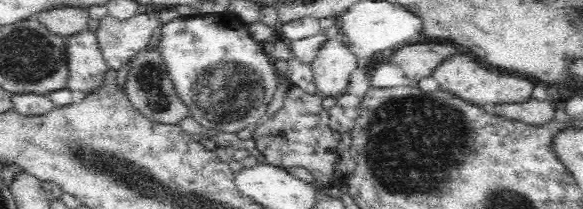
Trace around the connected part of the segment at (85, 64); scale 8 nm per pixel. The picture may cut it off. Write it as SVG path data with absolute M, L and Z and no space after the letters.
M87 29L67 38L66 56L69 70L67 87L72 92L88 95L104 84L109 66L93 32Z

